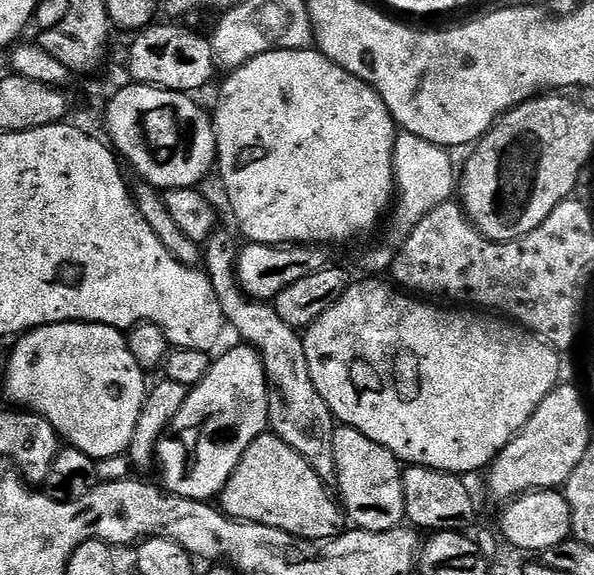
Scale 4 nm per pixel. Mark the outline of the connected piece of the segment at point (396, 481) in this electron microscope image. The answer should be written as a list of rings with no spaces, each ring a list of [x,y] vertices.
[[[336,427],[333,434],[337,496],[348,521],[366,532],[384,532],[400,527],[405,520],[405,490],[401,462],[385,446],[365,438],[361,430]]]

